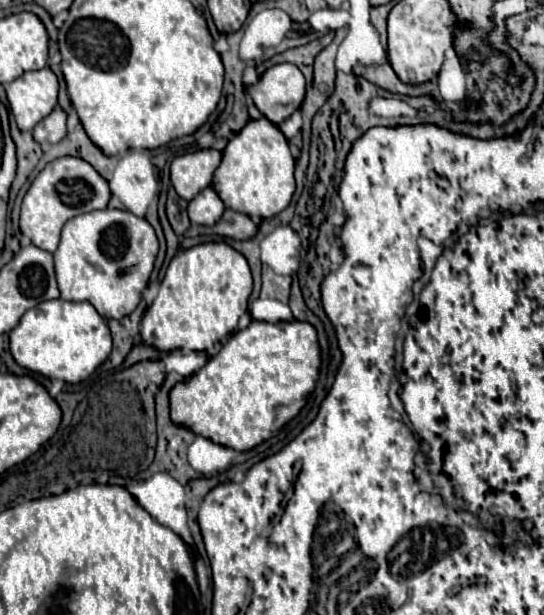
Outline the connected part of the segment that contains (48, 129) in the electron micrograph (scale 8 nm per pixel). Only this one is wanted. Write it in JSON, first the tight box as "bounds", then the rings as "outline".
{"bounds":[32,106,66,142],"outline":[[[56,106],[42,122],[38,122],[38,126],[34,126],[32,130],[36,142],[60,142],[66,136],[66,112]]]}

